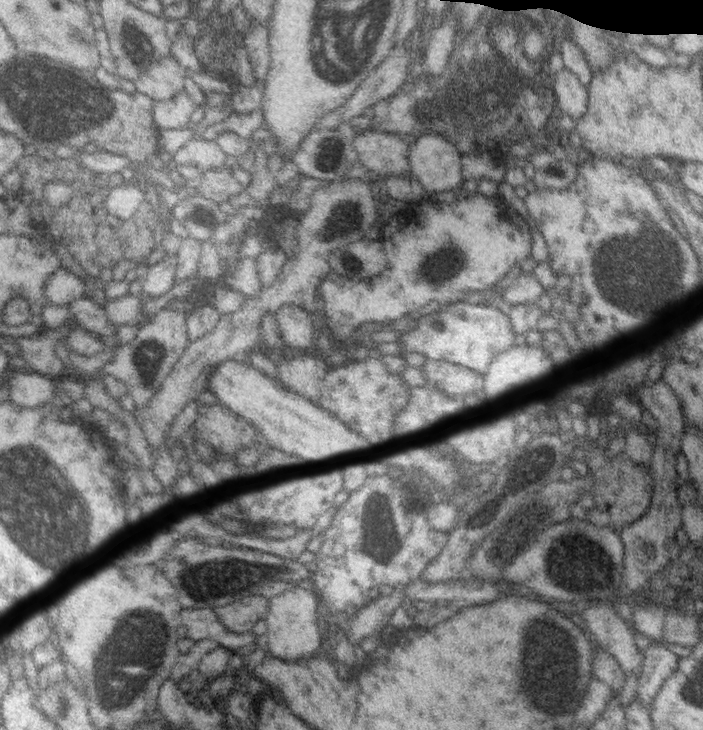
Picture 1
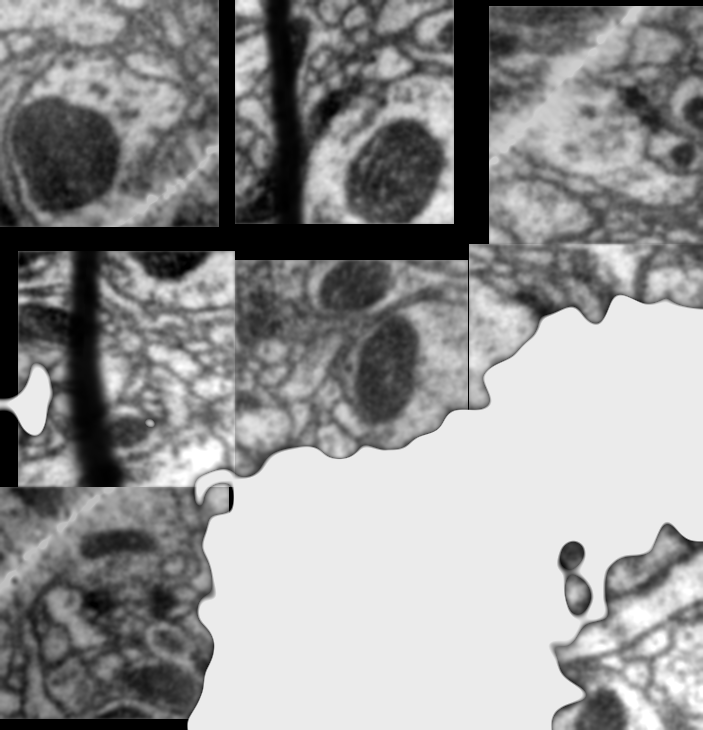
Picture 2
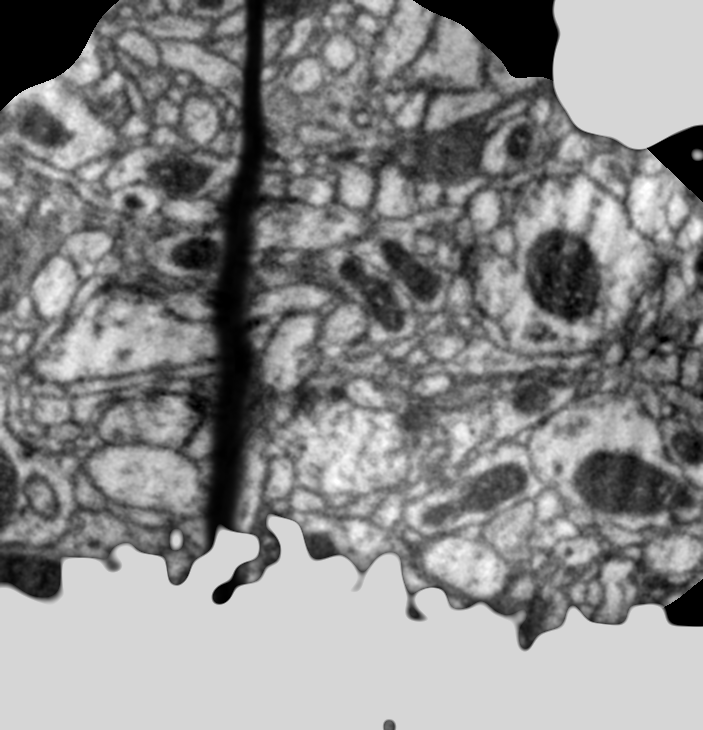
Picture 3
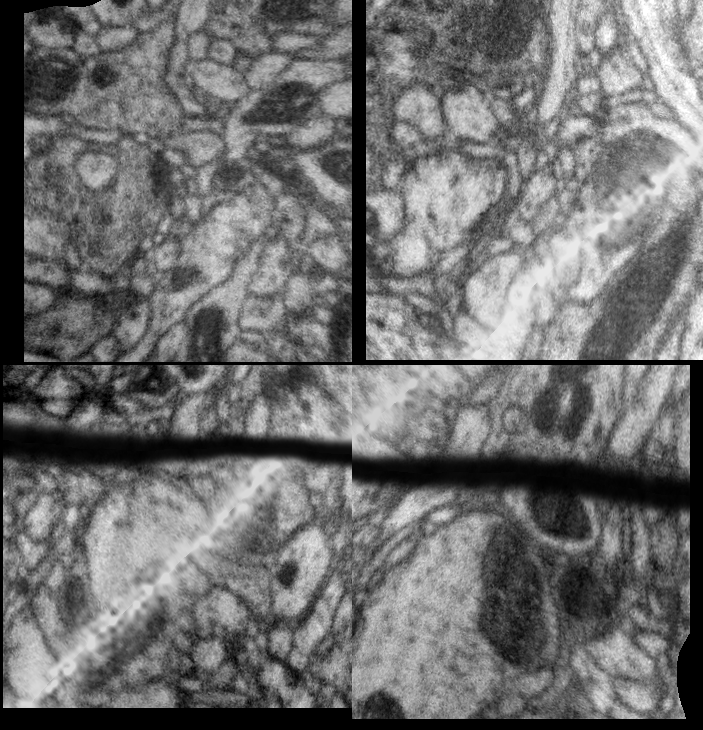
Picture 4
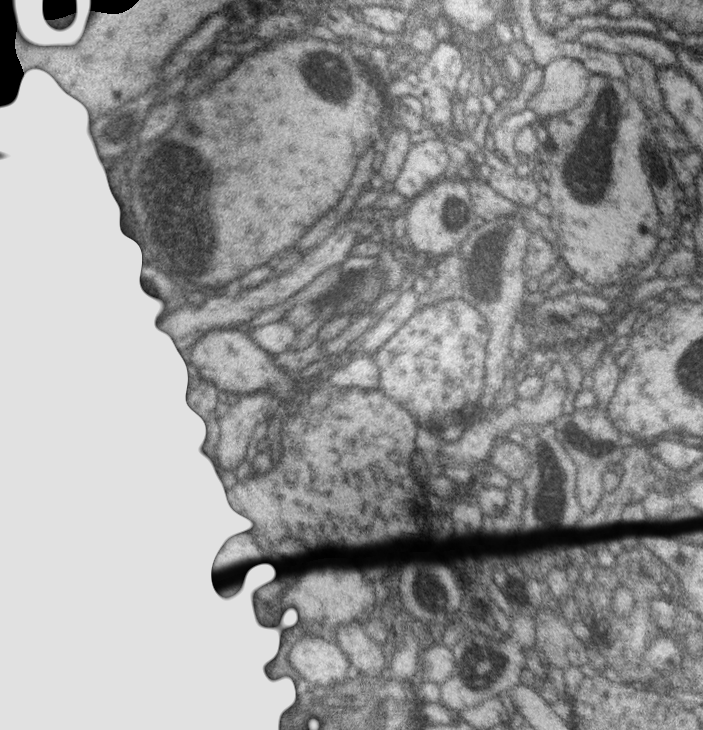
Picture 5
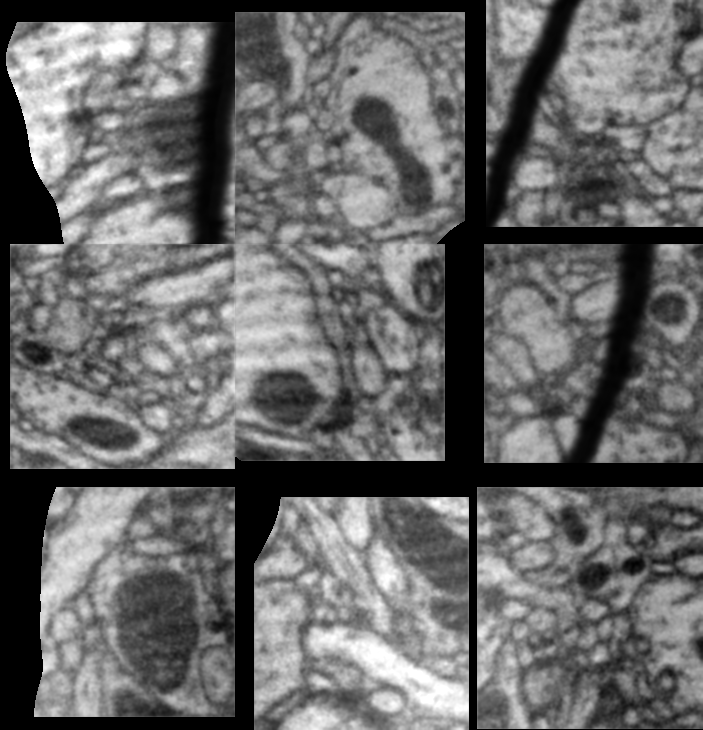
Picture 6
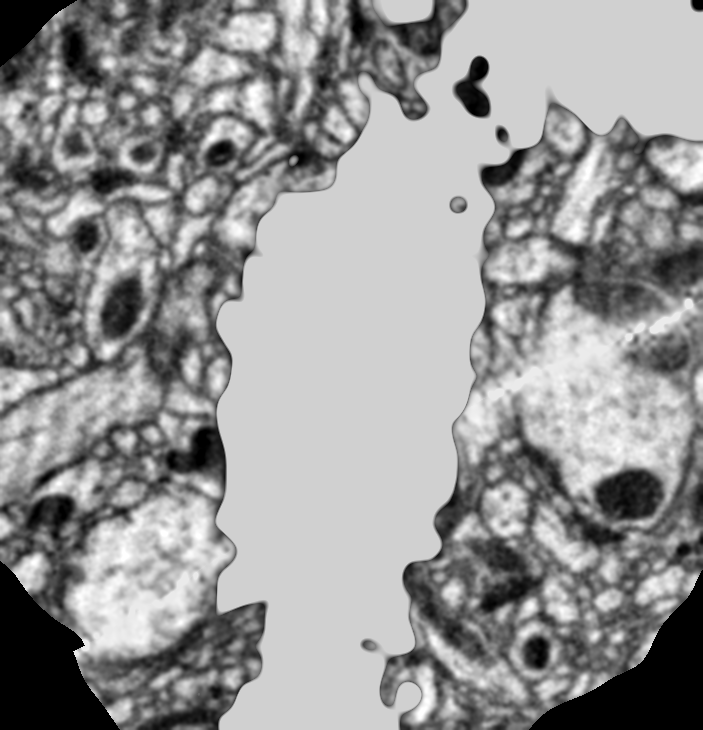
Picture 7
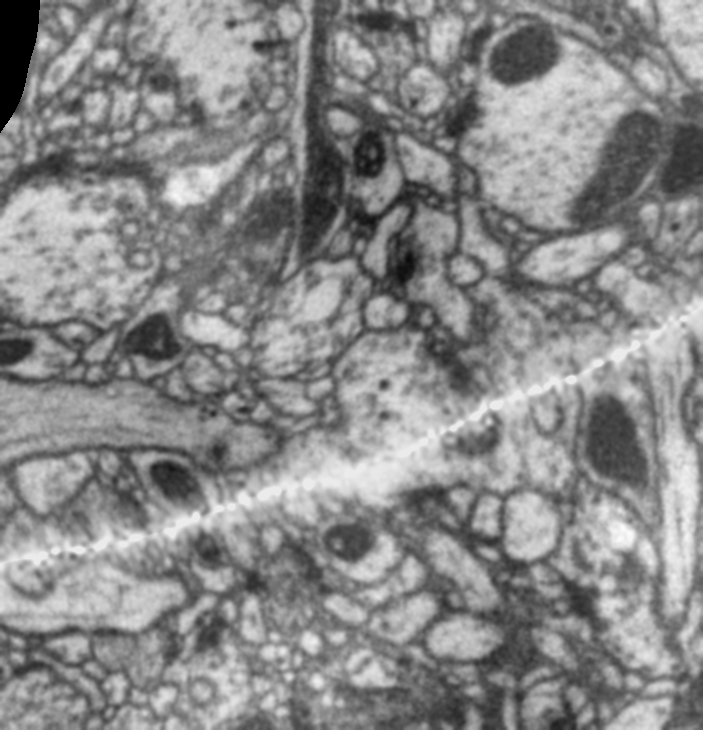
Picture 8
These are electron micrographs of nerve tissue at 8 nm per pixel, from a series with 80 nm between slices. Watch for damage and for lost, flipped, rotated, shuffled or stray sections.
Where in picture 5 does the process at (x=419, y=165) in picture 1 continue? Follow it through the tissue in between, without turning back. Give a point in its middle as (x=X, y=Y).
(x=316, y=660)

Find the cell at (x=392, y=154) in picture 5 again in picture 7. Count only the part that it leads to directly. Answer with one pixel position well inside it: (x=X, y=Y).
(x=577, y=557)

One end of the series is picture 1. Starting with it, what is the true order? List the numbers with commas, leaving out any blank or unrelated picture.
1, 2, 3, 4, 5, 6, 7, 8

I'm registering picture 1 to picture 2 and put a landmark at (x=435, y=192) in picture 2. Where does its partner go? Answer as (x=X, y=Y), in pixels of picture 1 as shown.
(x=6, y=532)

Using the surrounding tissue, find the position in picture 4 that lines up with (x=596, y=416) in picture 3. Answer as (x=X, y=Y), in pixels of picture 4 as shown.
(x=125, y=511)

